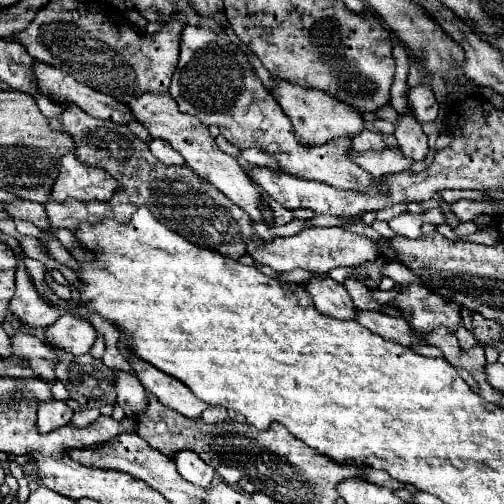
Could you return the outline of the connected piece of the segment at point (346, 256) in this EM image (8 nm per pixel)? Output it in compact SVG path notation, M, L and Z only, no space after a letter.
M306 227L298 235L292 237L278 237L274 241L248 241L246 253L260 265L268 265L274 271L292 271L296 267L316 271L316 273L328 273L334 267L356 267L364 261L374 261L382 255L382 251L366 237L348 233L340 227Z

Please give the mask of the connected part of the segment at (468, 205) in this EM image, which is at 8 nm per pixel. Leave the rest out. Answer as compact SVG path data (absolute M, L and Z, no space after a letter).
M462 199L462 201L452 203L452 213L456 213L456 217L460 221L472 221L480 213L492 215L494 209L492 209L492 201L466 201L466 199Z

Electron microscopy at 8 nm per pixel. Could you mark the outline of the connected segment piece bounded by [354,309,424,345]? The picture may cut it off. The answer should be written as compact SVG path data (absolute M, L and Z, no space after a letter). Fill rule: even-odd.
M356 309L356 317L354 317L360 325L364 325L366 329L370 329L372 333L382 335L384 339L396 341L400 345L414 345L414 343L424 343L424 339L420 335L414 335L408 329L408 323L402 319L396 319L392 315L386 315L382 311L362 311Z

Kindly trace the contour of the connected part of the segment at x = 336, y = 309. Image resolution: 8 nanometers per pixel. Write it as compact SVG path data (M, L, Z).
M312 275L310 281L302 283L308 293L314 299L314 305L320 313L334 317L334 319L352 319L354 317L354 303L350 299L350 295L346 293L344 285L336 283L330 277L320 277L320 275Z

